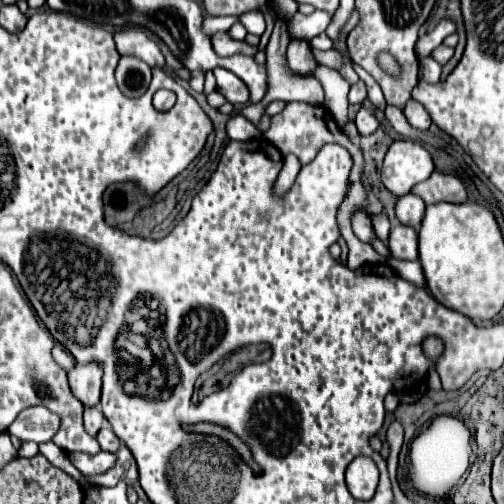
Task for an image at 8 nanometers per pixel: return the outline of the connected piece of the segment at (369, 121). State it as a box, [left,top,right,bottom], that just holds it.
[354,107,380,135]

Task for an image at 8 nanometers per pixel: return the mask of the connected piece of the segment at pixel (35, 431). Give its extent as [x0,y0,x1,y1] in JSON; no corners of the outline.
[8,405,60,445]

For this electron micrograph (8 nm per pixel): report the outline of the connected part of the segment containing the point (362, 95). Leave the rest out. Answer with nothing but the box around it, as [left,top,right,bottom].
[348,81,366,103]

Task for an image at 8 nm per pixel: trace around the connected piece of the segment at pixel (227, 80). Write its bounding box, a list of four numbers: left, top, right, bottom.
[214,69,250,105]

